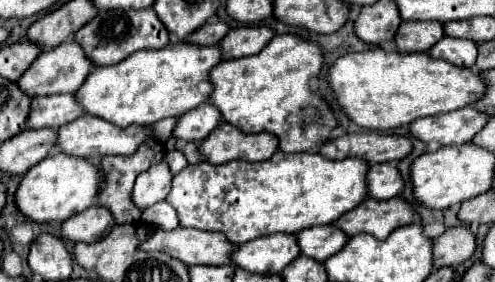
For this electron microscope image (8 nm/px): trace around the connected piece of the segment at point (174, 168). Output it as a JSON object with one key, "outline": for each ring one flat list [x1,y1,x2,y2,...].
{"outline":[[171,150,171,152,167,152,163,160,171,166,171,172,173,172,173,174,179,174,185,166,189,166,189,162,187,162,187,158,185,158,185,154,183,154,181,150]]}

